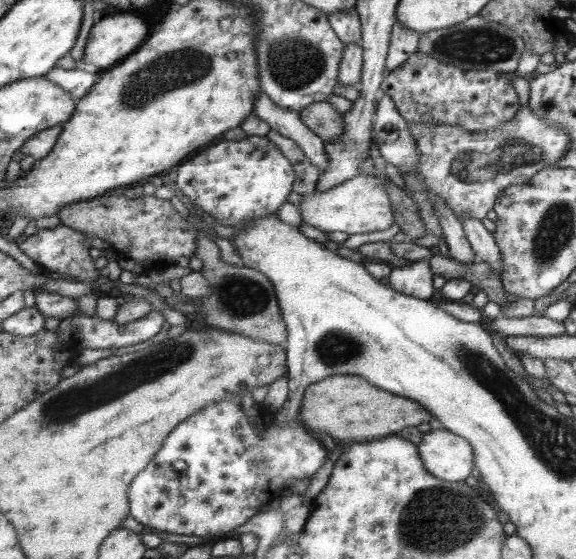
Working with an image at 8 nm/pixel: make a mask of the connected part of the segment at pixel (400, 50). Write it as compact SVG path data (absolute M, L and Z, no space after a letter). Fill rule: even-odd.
M395 21L392 26L389 51L387 52L387 61L385 63L386 72L390 72L398 68L417 51L419 34L407 29L400 23Z

